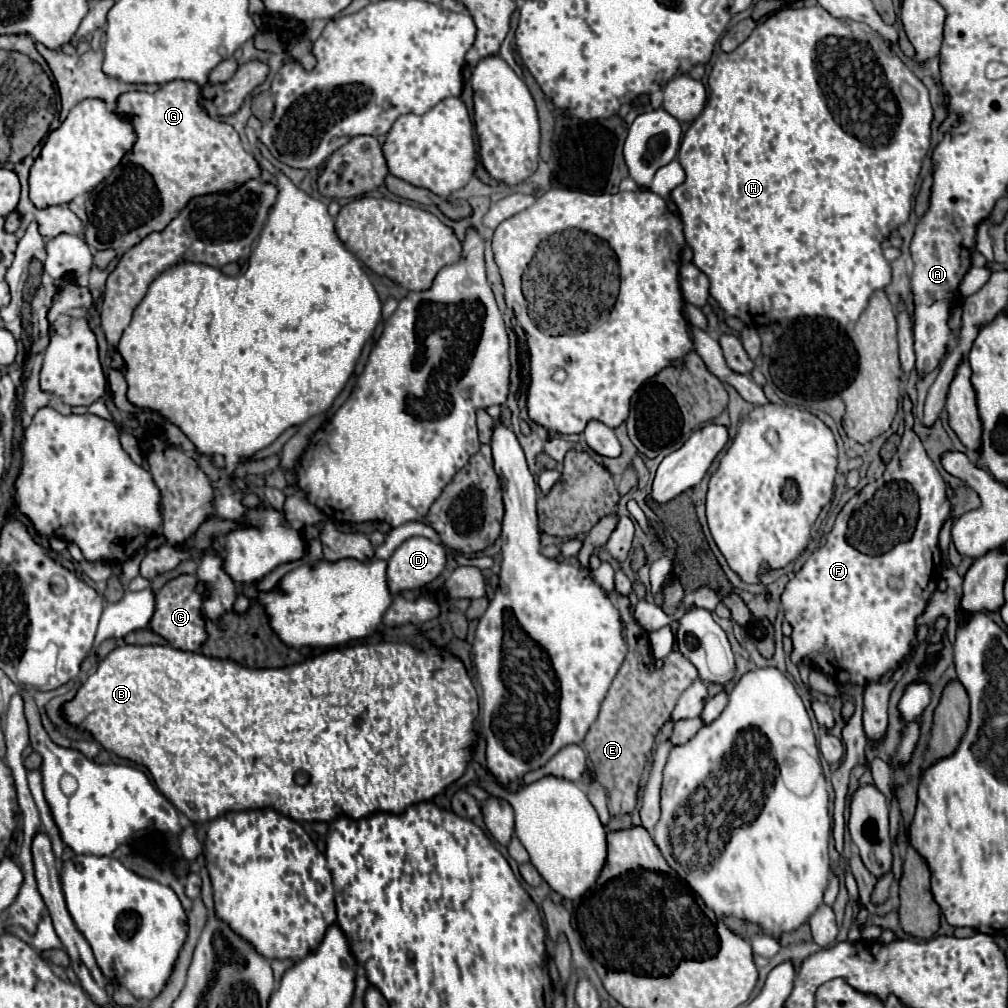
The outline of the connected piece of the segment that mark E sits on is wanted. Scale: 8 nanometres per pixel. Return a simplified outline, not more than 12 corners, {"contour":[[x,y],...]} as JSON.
{"contour":[[624,621],[628,653],[584,741],[594,777],[636,807],[654,735],[698,677],[680,651],[646,669]]}

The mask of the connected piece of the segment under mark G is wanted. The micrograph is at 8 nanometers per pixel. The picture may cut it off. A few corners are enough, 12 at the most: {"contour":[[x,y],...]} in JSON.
{"contour":[[200,85],[122,93],[136,143],[86,197],[122,255],[190,197],[260,177]]}

